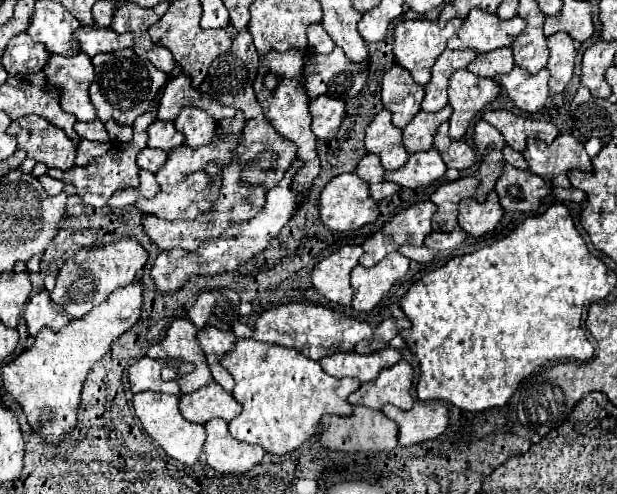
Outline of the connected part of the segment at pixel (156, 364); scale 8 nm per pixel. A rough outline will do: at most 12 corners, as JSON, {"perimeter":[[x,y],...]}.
{"perimeter":[[142,357],[128,369],[132,393],[158,391],[180,395],[176,381],[162,381],[166,359]]}

